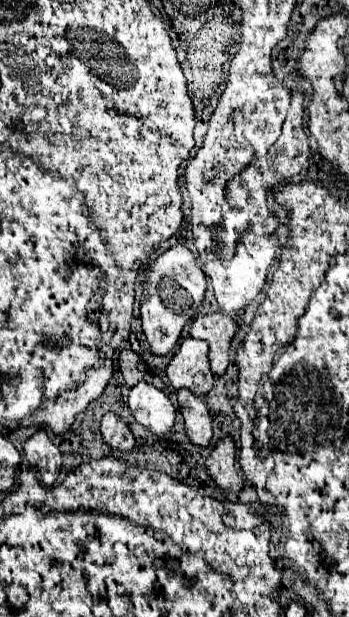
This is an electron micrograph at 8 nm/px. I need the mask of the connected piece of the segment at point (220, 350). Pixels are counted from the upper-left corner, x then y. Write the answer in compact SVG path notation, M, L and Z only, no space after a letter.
M213 312L201 316L191 326L191 338L205 340L209 344L209 366L213 376L223 376L229 366L229 346L237 332L235 320L225 314Z

